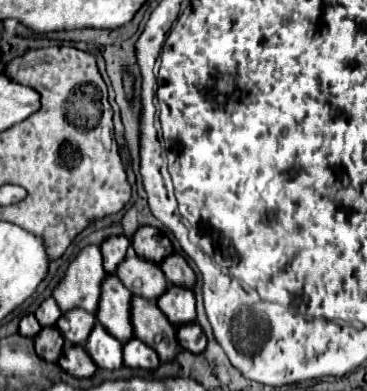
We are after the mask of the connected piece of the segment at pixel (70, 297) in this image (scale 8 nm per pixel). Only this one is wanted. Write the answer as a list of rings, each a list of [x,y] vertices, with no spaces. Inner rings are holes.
[[[90,244],[82,248],[80,254],[70,262],[70,266],[64,272],[64,278],[54,288],[52,296],[62,312],[80,306],[94,314],[98,308],[100,286],[104,276],[106,272],[102,268],[100,248]]]

